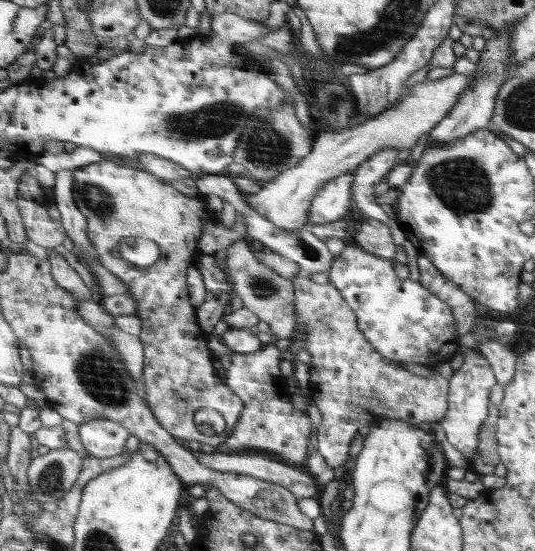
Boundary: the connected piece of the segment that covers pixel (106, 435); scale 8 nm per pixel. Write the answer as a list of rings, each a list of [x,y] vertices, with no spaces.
[[[96,419],[78,424],[79,435],[88,455],[94,458],[108,458],[121,455],[131,435],[119,422],[110,419]]]

